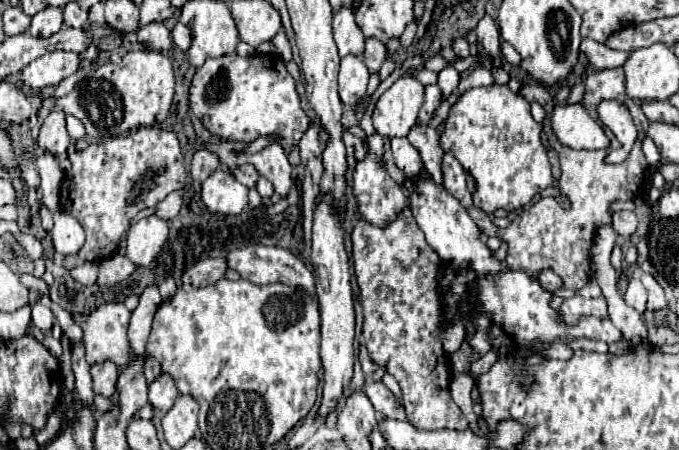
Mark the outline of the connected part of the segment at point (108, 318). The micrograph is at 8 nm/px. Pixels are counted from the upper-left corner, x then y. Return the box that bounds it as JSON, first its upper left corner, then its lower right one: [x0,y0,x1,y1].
[73,303,131,367]

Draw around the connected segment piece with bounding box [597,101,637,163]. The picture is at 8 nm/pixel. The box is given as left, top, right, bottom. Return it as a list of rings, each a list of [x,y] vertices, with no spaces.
[[[615,101],[599,103],[597,113],[599,113],[601,123],[605,127],[609,127],[613,131],[613,135],[617,137],[617,141],[621,143],[619,149],[615,149],[607,155],[607,163],[621,163],[629,155],[633,143],[637,141],[635,123],[633,123],[627,107],[621,103],[615,103]]]

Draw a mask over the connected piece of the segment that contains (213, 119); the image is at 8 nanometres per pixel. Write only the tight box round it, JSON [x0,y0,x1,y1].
[189,53,309,151]

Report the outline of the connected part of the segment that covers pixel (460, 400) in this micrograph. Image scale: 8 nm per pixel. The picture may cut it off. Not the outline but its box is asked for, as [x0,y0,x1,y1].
[451,373,479,427]

